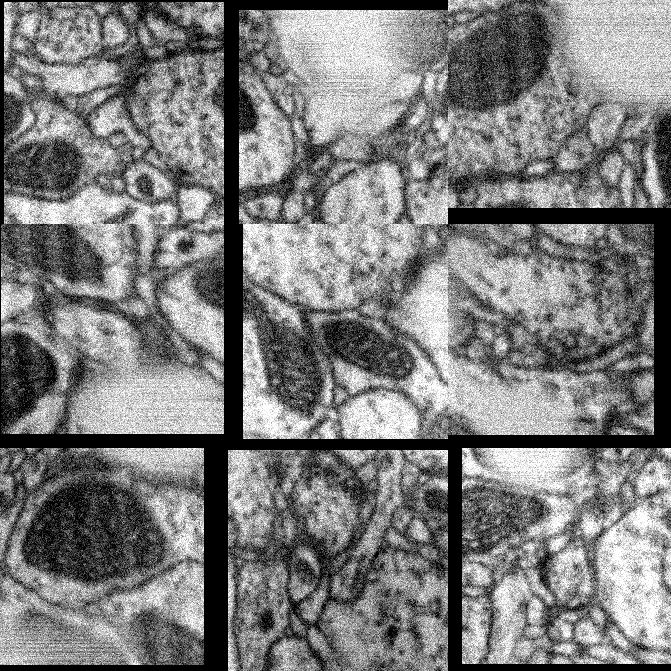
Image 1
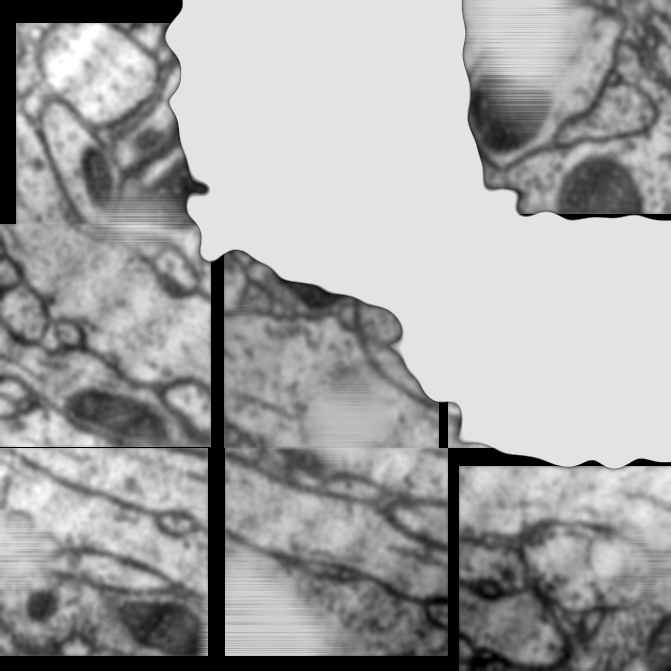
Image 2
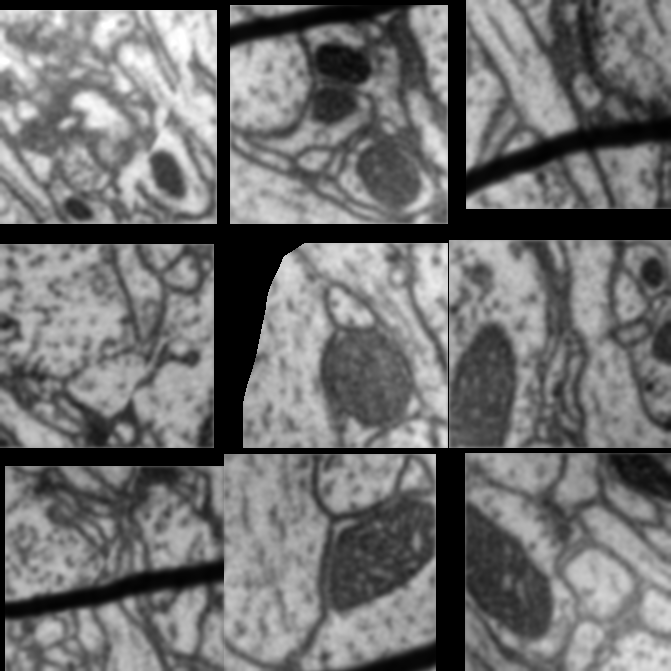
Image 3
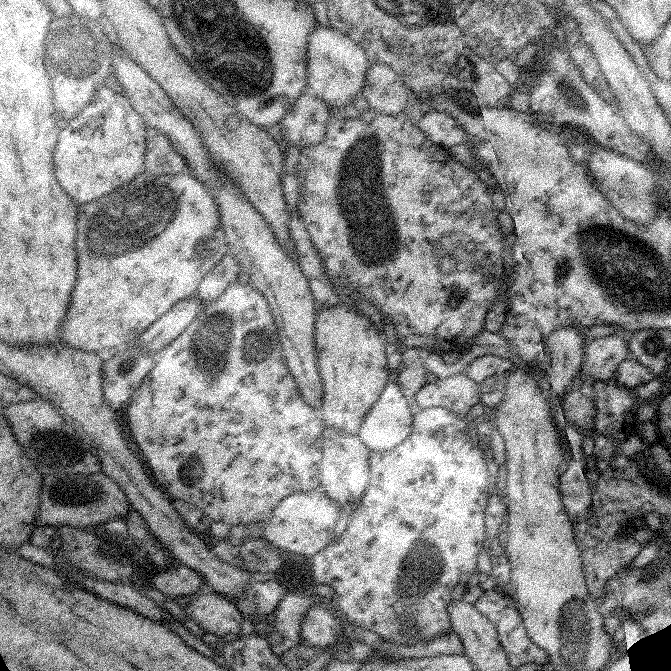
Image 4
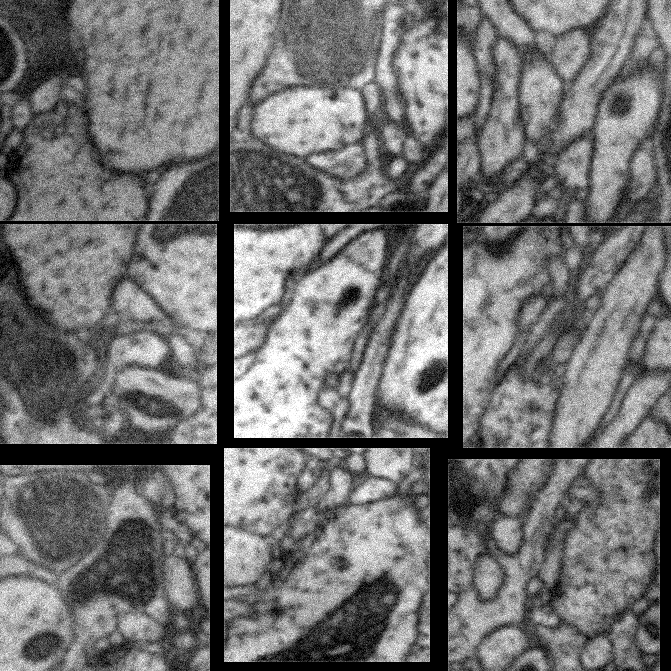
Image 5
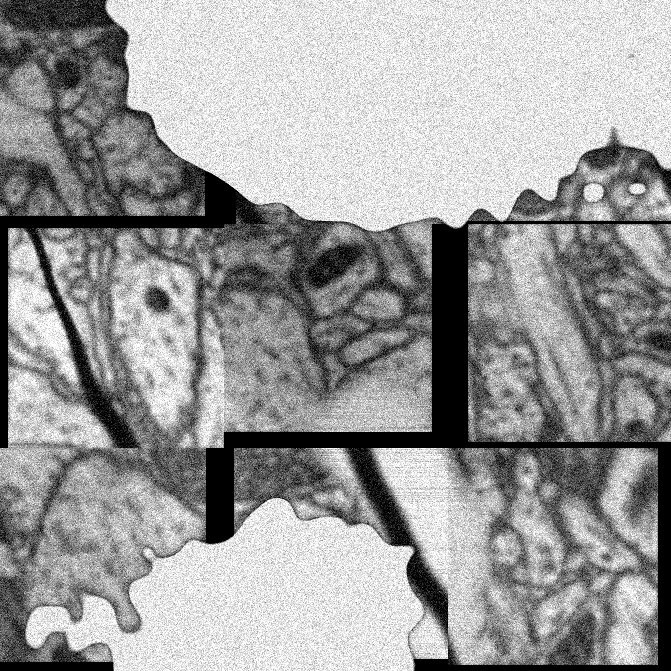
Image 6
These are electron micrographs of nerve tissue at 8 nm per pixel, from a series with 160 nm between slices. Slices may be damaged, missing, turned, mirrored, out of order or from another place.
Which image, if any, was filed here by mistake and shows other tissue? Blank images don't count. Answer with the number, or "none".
2

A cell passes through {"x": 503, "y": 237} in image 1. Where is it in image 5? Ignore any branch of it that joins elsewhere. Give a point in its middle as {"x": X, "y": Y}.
{"x": 350, "y": 160}

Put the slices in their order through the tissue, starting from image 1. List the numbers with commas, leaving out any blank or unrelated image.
1, 5, 6, 3, 4

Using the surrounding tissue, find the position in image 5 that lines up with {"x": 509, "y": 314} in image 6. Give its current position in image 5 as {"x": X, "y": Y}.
{"x": 529, "y": 423}

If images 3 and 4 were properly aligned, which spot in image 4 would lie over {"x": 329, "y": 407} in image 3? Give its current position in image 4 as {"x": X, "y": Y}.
{"x": 48, "y": 78}

